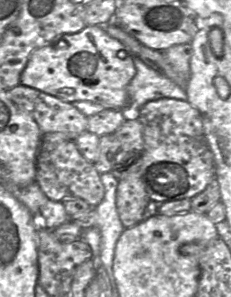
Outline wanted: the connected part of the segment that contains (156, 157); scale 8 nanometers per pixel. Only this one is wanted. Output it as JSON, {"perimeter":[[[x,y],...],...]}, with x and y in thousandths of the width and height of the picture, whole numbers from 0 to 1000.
{"perimeter":[[[697,330],[571,380],[615,418],[623,498],[606,589],[649,673],[710,684],[831,670],[870,650],[931,599],[931,552],[866,377],[810,337]]]}

